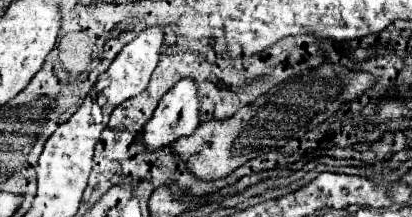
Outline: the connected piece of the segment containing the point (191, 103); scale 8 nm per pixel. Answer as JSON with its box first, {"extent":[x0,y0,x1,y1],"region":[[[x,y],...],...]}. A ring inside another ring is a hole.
{"extent":[141,78,199,152],"region":[[[189,78],[189,80],[179,80],[171,92],[167,92],[161,100],[161,104],[155,108],[151,120],[145,124],[143,128],[143,136],[141,136],[141,142],[145,146],[147,152],[155,152],[155,150],[161,150],[169,144],[173,144],[175,140],[183,138],[183,136],[189,136],[195,132],[195,128],[199,126],[199,96],[197,96],[197,84]]]}

